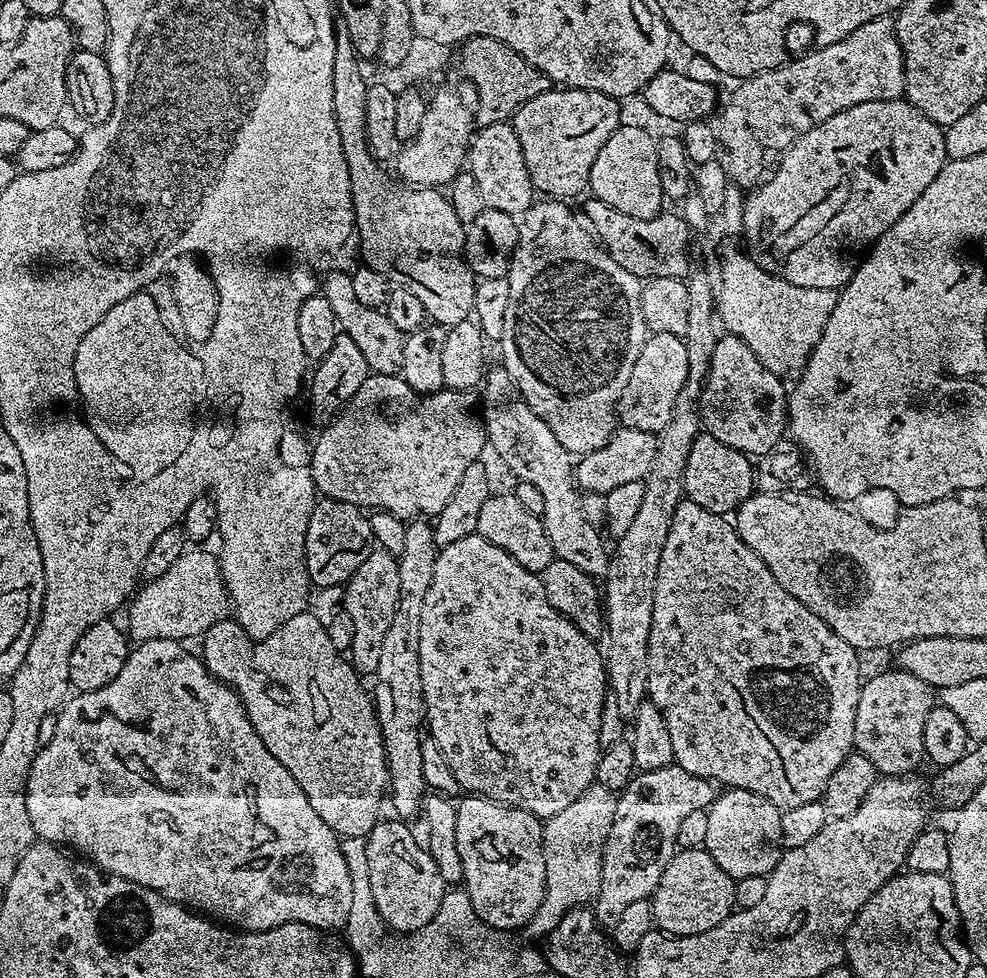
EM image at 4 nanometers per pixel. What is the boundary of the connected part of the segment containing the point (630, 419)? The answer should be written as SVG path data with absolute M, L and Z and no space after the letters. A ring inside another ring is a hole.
M651 333L638 354L638 362L634 362L634 370L630 370L630 379L626 381L626 390L622 390L622 398L618 398L616 403L617 421L625 428L659 434L670 420L686 376L687 354L684 337Z

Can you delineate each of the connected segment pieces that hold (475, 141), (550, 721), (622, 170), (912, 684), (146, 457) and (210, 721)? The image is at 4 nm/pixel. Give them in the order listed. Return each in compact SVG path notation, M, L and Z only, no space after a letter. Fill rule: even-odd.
M511 123L483 125L469 143L466 168L474 174L474 182L478 182L485 208L502 210L502 214L519 218L534 203L530 170L526 170L526 158L522 158L522 142L518 142Z
M479 534L458 538L458 542L443 545L437 551L434 562L434 574L430 578L430 588L426 590L426 602L422 602L422 622L418 630L418 662L422 666L422 694L424 695L424 714L426 717L427 735L438 742L446 766L458 778L458 786L474 796L482 796L493 804L504 804L507 808L526 810L540 817L541 821L549 820L554 814L566 810L566 806L578 799L578 794L586 791L596 783L596 771L602 751L600 744L600 723L604 720L604 694L608 676L605 672L605 657L601 649L596 649L597 641L582 634L546 598L544 581L539 575L526 566L518 566L506 550L486 542Z
M628 122L621 123L614 134L606 138L606 146L598 150L594 166L590 166L588 186L591 195L606 202L606 206L614 206L614 210L622 210L622 214L630 214L630 218L654 218L660 215L666 197L662 190L662 178L658 178L656 141L657 137L651 136L646 129Z
M893 670L880 672L863 681L858 698L858 714L854 714L854 748L870 762L884 778L908 778L921 763L925 763L922 729L926 714L934 707L934 692L914 674Z
M141 290L136 292L130 298L122 298L122 302L118 302L114 306L110 306L110 310L106 310L106 314L94 326L90 326L90 330L86 330L86 334L82 338L82 342L78 342L78 350L74 354L74 366L72 373L74 374L74 382L76 383L76 395L79 403L84 403L82 407L82 415L85 424L90 426L90 430L94 430L94 438L98 438L98 442L102 442L102 446L108 451L109 457L113 461L116 460L120 464L125 464L132 471L132 480L136 482L147 482L155 480L164 472L172 463L179 461L181 457L187 453L188 442L192 439L194 431L194 419L192 415L196 412L196 407L206 400L206 385L204 383L204 362L199 355L196 356L191 352L191 347L179 344L172 337L170 329L164 325L164 320L160 317L160 310L156 306L156 300L152 296L147 296L147 291Z
M141 640L129 651L114 682L106 682L102 690L76 692L59 709L54 738L50 738L50 742L42 745L36 753L30 766L28 784L24 788L26 814L30 814L33 837L40 842L63 846L95 864L109 876L121 876L130 882L138 882L138 886L146 886L167 900L242 932L265 932L287 924L305 924L325 934L335 933L335 928L347 929L351 901L350 870L346 870L341 837L330 830L322 818L318 818L314 806L310 806L306 794L302 794L302 786L294 782L290 770L286 770L286 766L282 766L282 762L278 762L270 750L266 750L262 738L258 738L250 718L245 714L236 691L215 680L208 673L203 659L184 648L187 647L179 640ZM140 816L160 816L164 823L164 881L152 880L151 866L140 864Z

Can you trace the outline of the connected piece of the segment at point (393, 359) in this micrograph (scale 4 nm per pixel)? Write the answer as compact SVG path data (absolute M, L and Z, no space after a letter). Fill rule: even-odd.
M347 271L330 273L325 280L322 280L322 295L326 298L326 302L330 302L330 310L334 310L339 331L350 337L358 346L358 350L362 350L369 369L377 376L397 375L402 366L405 333L400 332L398 326L390 322L390 318L386 318L383 310L362 306L362 302L358 302L351 275Z

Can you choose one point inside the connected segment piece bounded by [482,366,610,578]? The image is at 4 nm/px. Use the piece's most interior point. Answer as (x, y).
(524, 443)

